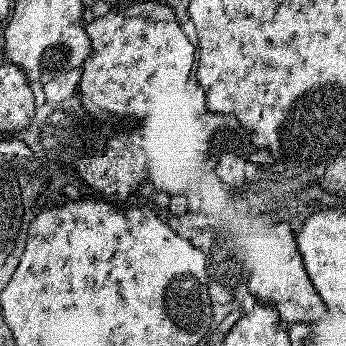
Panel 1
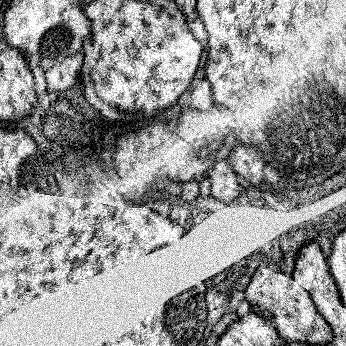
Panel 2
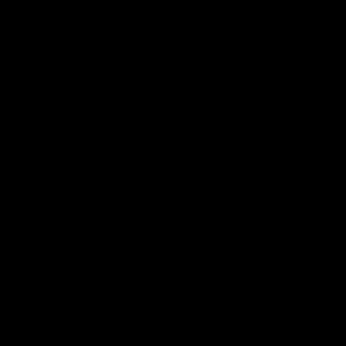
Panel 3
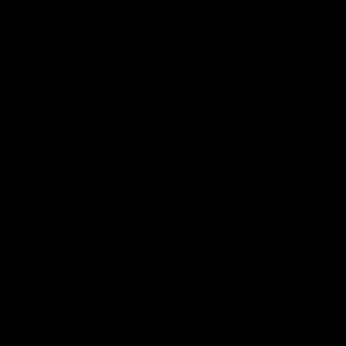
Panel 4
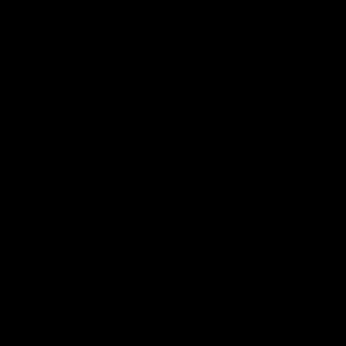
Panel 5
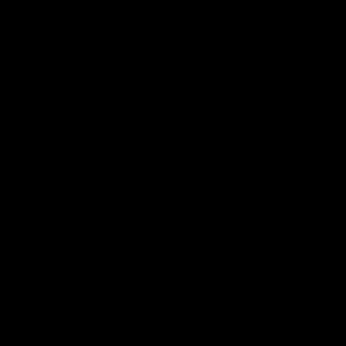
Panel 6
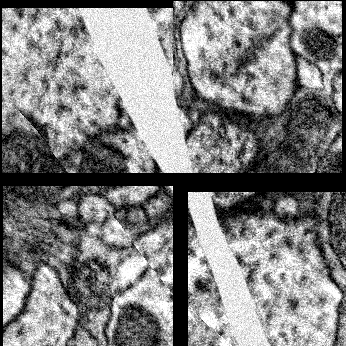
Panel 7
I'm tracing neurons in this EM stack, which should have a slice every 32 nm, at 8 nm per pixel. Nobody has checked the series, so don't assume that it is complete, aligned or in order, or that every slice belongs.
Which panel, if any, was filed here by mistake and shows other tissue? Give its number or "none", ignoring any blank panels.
none

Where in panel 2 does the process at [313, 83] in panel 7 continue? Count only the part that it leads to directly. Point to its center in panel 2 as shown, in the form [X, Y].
[60, 76]

